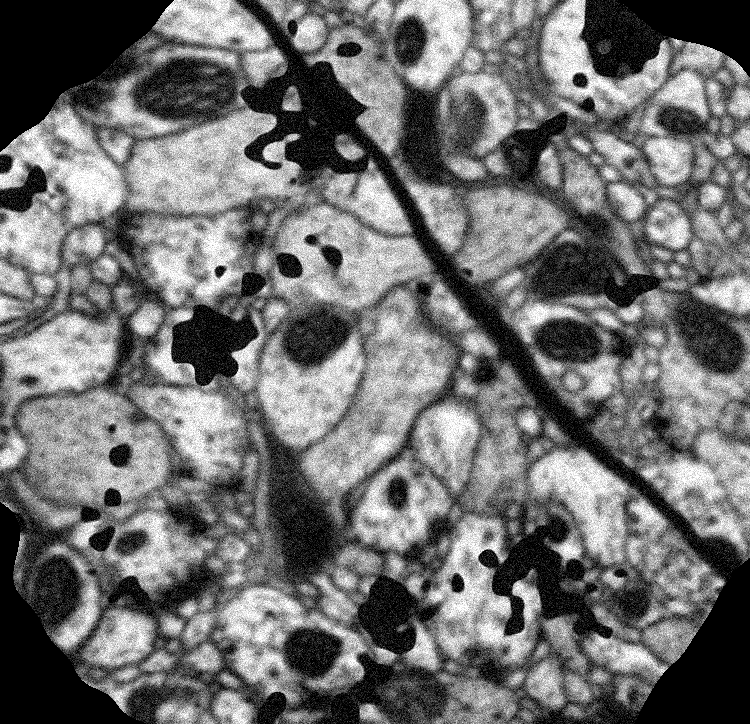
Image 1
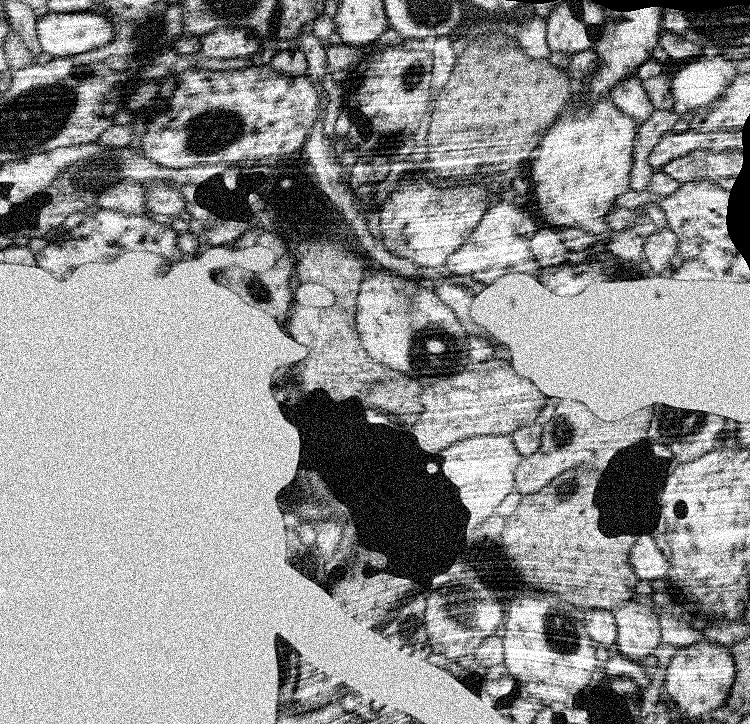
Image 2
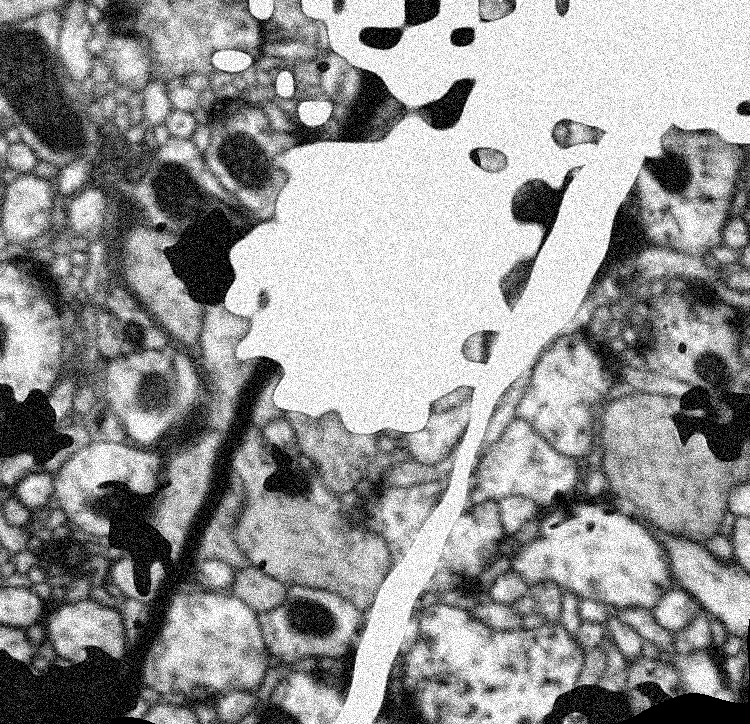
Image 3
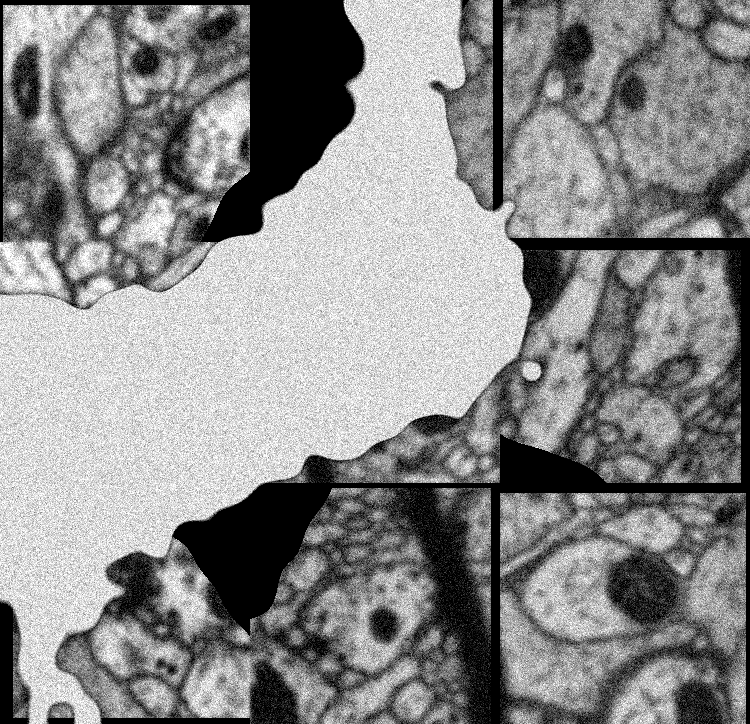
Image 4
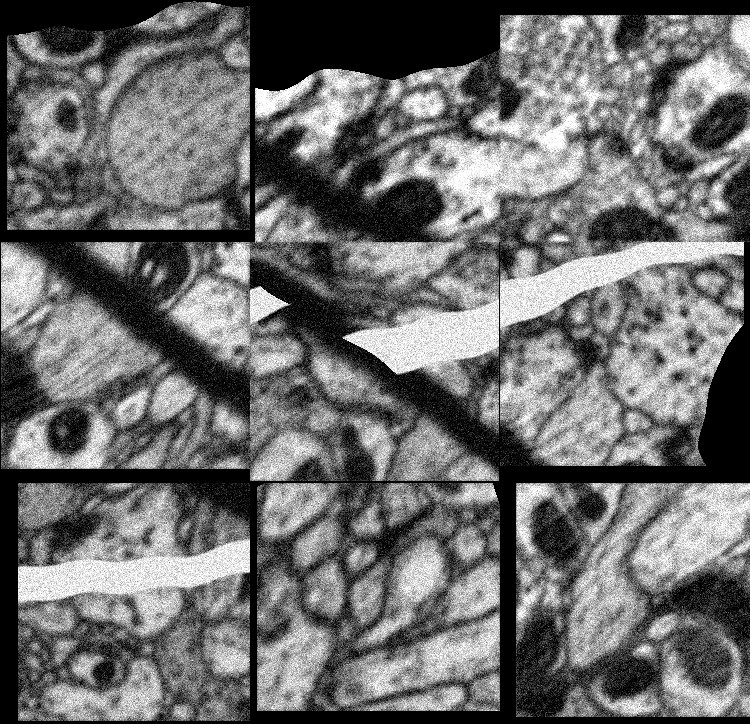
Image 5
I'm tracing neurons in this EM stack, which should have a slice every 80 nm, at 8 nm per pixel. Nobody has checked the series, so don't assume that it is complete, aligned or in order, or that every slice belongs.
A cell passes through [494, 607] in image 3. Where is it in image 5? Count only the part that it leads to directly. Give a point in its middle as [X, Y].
[609, 305]

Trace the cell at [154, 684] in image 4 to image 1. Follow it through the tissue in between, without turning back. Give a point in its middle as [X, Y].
[261, 64]

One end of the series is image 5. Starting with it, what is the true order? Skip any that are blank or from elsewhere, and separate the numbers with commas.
5, 1, 2, 3, 4

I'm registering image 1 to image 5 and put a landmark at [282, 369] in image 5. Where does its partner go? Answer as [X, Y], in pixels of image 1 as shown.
[458, 411]

